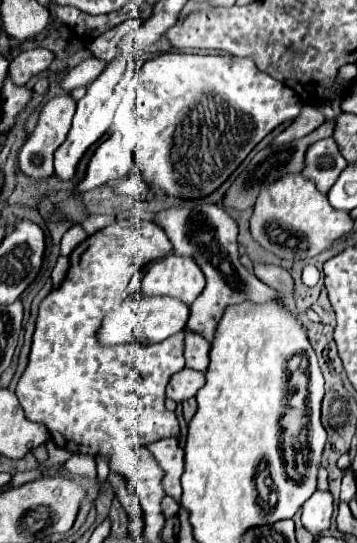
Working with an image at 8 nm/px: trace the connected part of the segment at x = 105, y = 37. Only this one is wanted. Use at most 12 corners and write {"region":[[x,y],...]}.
{"region":[[125,21],[89,43],[105,63],[117,57],[119,41],[143,21]]}

